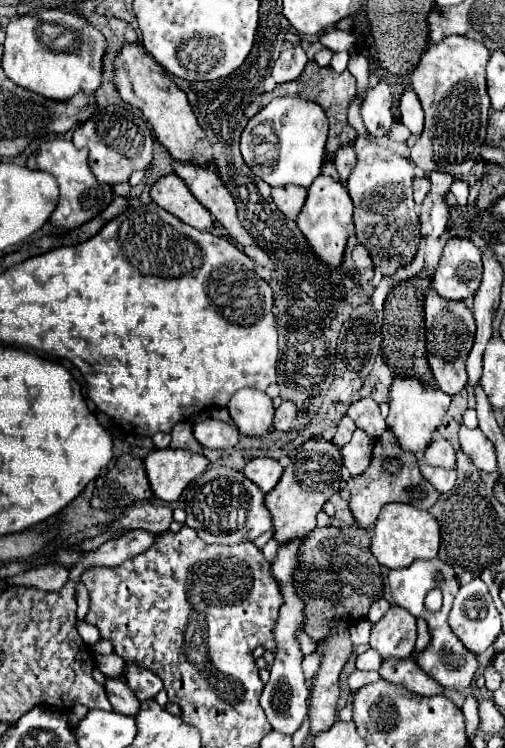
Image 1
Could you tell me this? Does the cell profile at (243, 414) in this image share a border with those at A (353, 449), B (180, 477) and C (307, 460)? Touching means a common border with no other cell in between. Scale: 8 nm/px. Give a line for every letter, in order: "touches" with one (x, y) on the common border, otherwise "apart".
A: apart
B: apart
C: apart

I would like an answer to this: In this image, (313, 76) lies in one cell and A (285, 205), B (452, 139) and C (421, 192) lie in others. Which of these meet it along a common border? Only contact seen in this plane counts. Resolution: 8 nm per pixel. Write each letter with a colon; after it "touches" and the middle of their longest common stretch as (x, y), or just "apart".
A: apart
B: apart
C: apart

